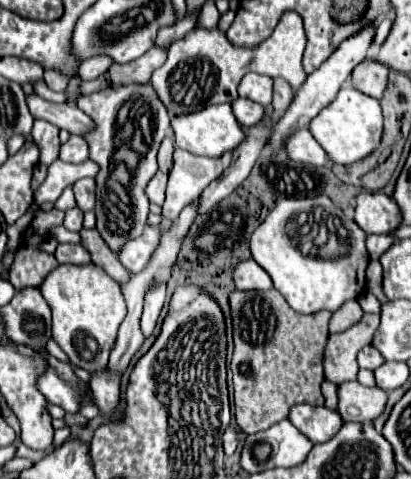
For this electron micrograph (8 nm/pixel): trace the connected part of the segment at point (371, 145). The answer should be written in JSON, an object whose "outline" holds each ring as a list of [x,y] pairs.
{"outline":[[[343,86],[337,98],[309,122],[309,132],[335,164],[353,164],[379,148],[383,134],[383,116],[379,100],[365,96],[355,88]]]}

